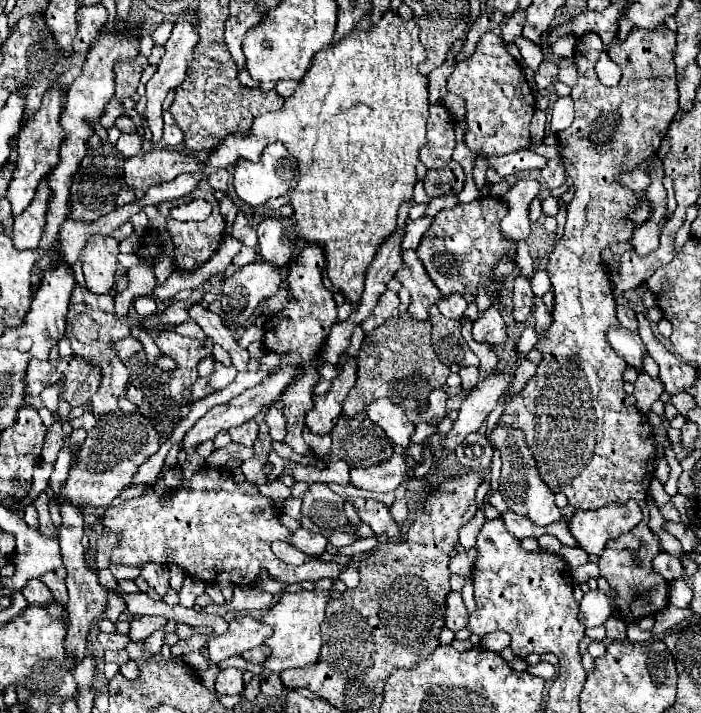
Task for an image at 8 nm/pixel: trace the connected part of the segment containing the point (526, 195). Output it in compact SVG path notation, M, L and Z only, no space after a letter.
M523 178L513 184L513 188L501 198L507 204L507 214L501 220L501 234L505 240L527 240L531 234L529 204L539 194L541 184L535 178Z

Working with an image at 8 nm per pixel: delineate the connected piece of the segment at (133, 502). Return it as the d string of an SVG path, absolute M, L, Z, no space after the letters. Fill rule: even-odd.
M203 466L187 486L179 486L175 496L167 498L165 504L161 504L163 496L157 496L153 490L147 490L147 494L139 498L131 498L119 506L109 506L103 516L105 532L119 532L123 534L121 544L113 550L111 562L127 564L127 566L139 566L145 562L155 564L177 564L181 566L189 576L195 576L205 582L229 582L229 584L253 584L259 572L269 572L275 580L295 584L303 580L321 580L321 578L337 578L341 572L341 564L327 564L327 562L307 562L305 566L287 566L285 562L277 560L271 552L273 540L287 540L291 532L279 522L277 510L269 506L269 498L261 496L257 486L253 482L235 482L231 476L223 476L219 468ZM255 508L263 508L259 516L253 514Z

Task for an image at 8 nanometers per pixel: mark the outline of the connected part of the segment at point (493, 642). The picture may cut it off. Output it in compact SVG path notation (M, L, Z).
M495 632L491 636L485 636L481 646L487 648L487 650L491 650L491 652L501 652L503 648L509 646L509 634L507 632Z

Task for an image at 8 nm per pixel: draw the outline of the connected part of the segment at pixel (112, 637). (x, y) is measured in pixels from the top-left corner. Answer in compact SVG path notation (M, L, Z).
M99 632L97 634L97 640L99 644L105 648L105 650L123 650L125 644L129 642L129 636L127 634L107 634L107 632Z

